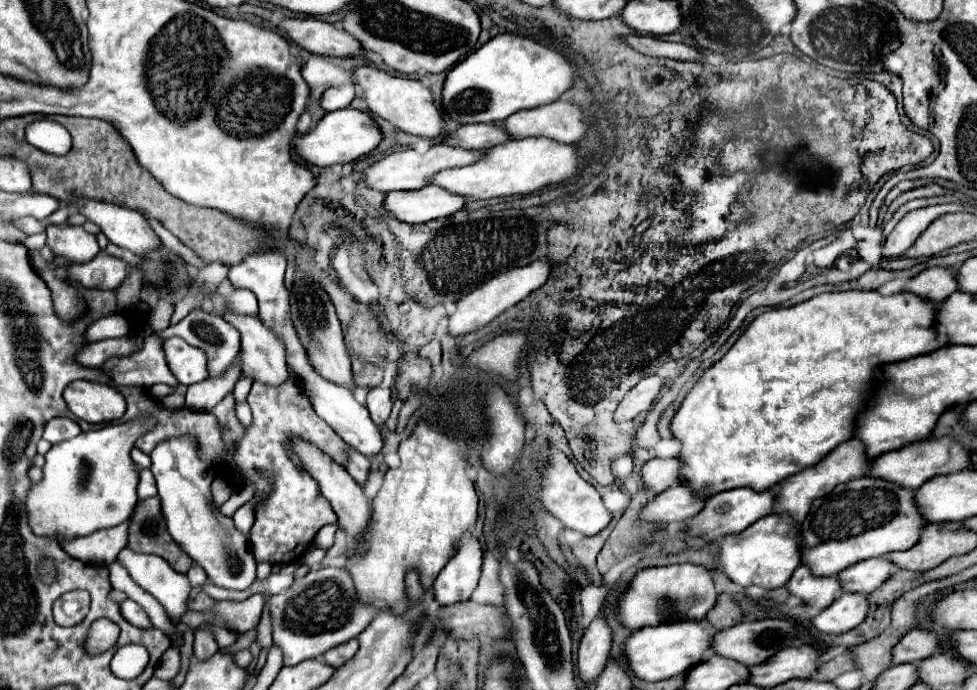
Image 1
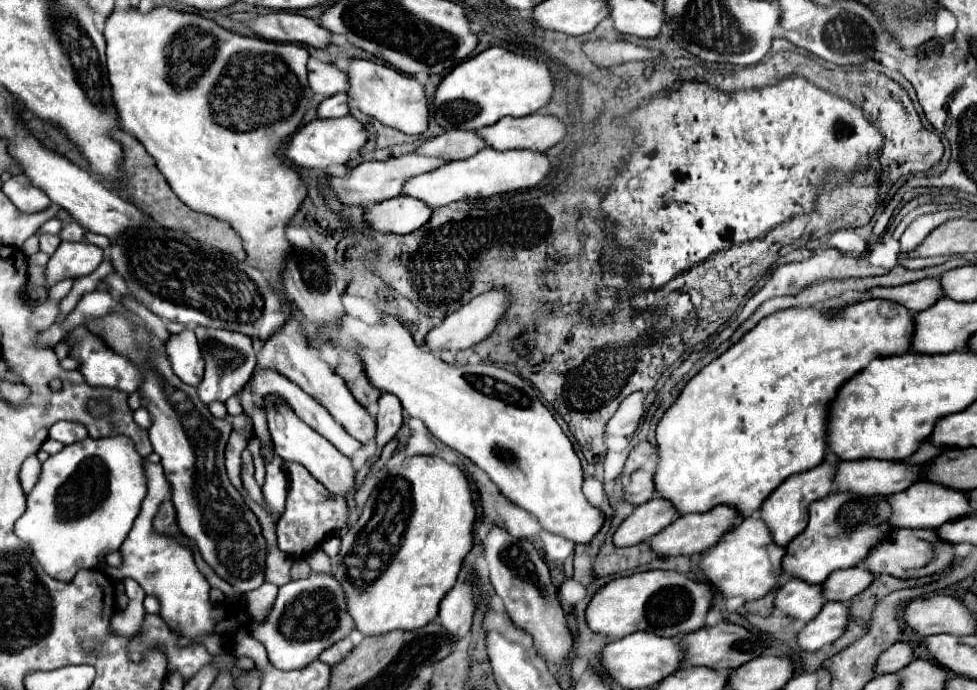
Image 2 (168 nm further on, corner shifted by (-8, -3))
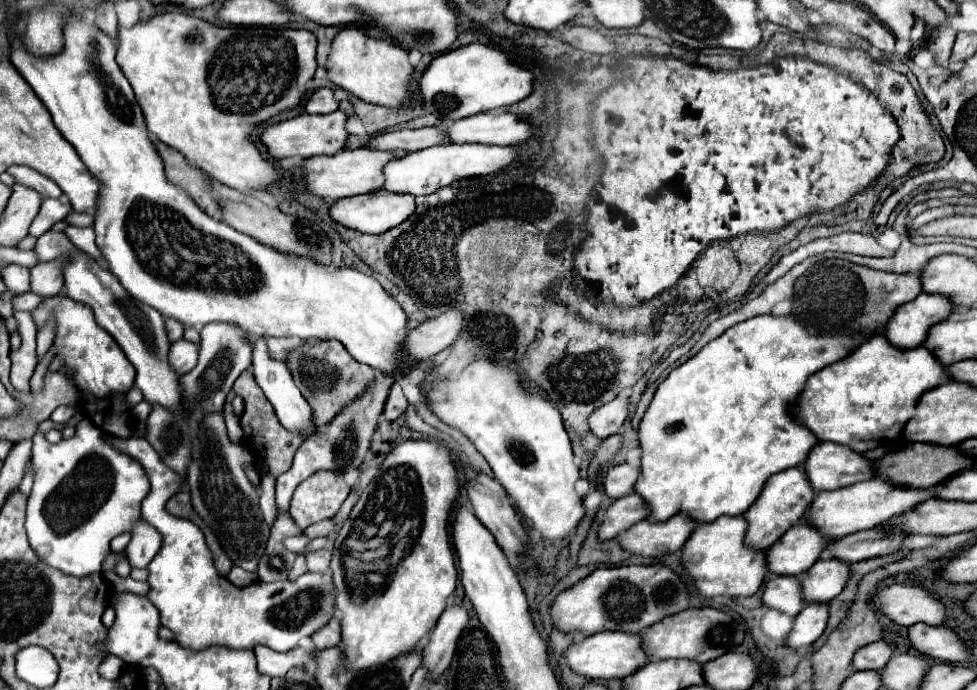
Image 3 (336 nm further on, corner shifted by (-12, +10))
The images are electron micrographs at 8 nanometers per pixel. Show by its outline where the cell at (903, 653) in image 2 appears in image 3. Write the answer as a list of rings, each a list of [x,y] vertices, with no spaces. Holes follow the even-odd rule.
[[[880,640],[880,642],[860,648],[852,658],[852,668],[854,670],[880,670],[884,668],[890,656],[892,656],[890,646],[884,640]]]

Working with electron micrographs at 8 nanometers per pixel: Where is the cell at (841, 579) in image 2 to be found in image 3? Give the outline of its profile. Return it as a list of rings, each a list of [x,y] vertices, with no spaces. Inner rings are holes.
[[[828,558],[828,560],[816,560],[812,568],[802,572],[798,576],[802,584],[802,602],[804,606],[818,602],[826,604],[832,600],[832,596],[838,596],[848,580],[848,564]]]

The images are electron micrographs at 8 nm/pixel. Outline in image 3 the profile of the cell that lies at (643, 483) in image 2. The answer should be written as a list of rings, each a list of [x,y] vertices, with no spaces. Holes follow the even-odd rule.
[[[628,464],[610,466],[604,474],[604,490],[610,498],[620,498],[628,492],[634,492],[634,482],[638,478],[638,468]]]

